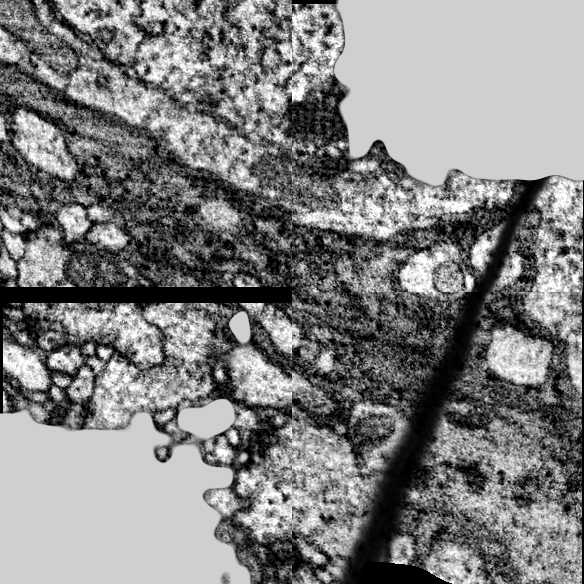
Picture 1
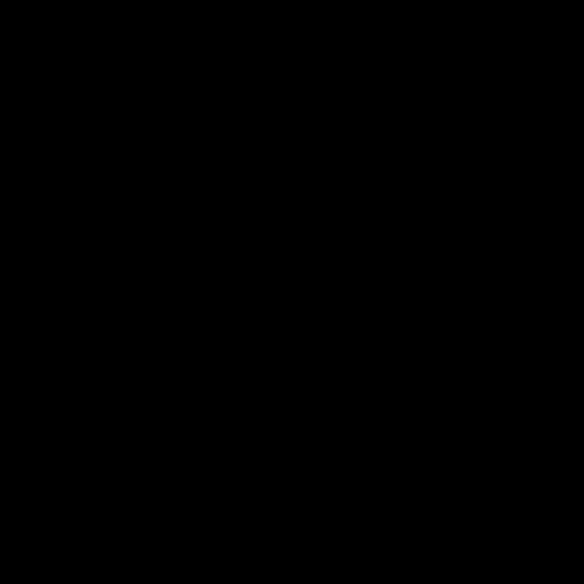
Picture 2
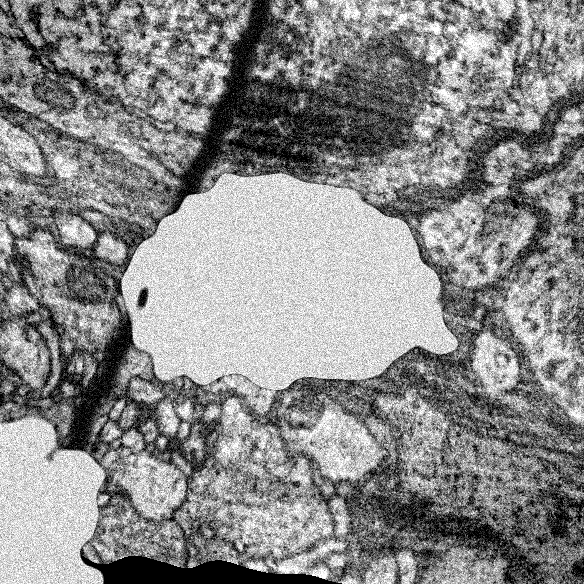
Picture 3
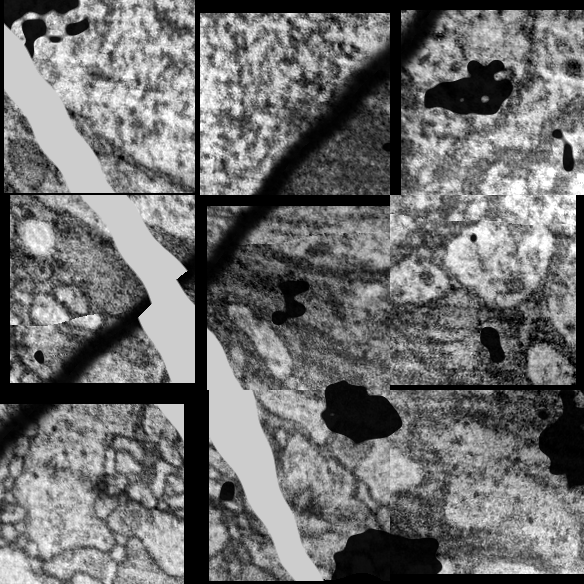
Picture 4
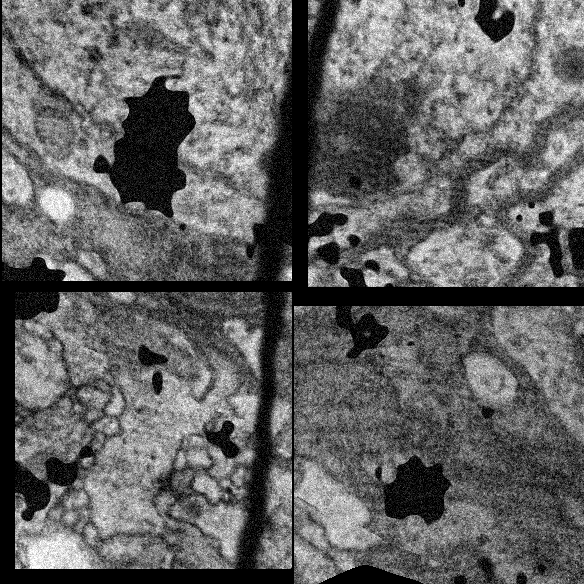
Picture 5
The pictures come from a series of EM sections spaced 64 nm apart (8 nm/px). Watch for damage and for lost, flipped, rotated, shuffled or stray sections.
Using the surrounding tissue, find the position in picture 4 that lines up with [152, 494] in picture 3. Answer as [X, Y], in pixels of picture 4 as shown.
[172, 549]

